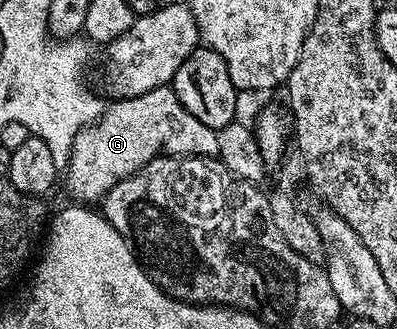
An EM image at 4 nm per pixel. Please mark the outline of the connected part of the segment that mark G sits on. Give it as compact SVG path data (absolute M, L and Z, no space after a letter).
M171 85L159 86L142 96L122 98L113 103L113 106L105 108L104 115L100 119L97 117L91 124L81 126L72 141L72 153L68 155L66 169L68 169L68 190L76 197L73 199L77 203L99 203L104 195L110 192L110 188L114 188L114 184L126 180L135 170L140 170L150 160L161 156L216 158L218 152L216 131L206 128L206 124L202 124L202 120L190 116L190 112L186 112L186 108L182 108Z

